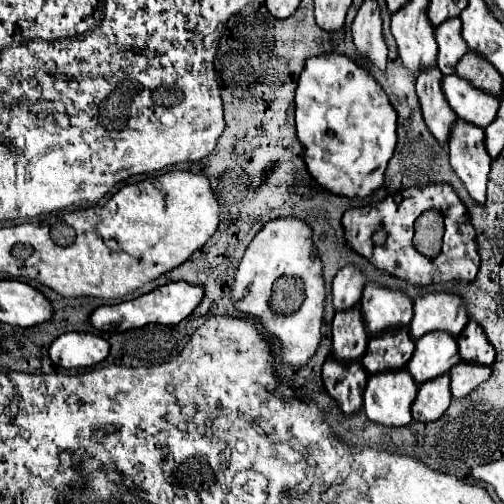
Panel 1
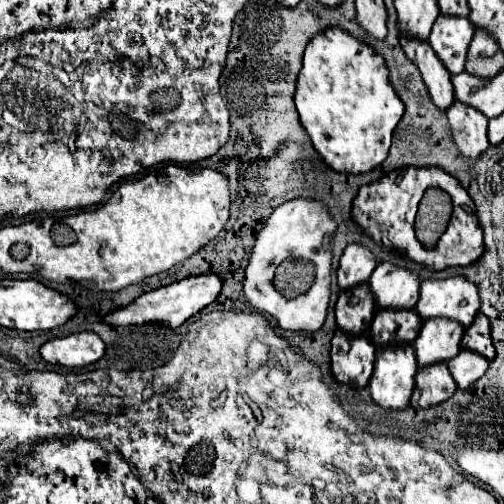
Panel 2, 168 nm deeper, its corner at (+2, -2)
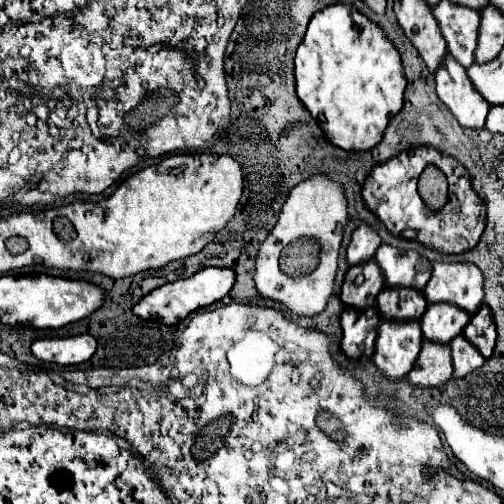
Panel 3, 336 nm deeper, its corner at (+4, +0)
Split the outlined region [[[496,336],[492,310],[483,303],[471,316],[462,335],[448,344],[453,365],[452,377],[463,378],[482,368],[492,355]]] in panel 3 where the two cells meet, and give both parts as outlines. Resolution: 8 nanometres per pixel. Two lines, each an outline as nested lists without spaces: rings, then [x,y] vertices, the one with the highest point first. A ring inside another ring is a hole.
[[[487,304],[481,305],[477,312],[473,313],[463,333],[470,344],[477,348],[483,358],[489,359],[496,344],[496,327],[493,321],[492,310]]]
[[[463,335],[453,338],[448,345],[452,357],[452,377],[463,378],[486,364],[486,359],[483,358],[483,355]]]

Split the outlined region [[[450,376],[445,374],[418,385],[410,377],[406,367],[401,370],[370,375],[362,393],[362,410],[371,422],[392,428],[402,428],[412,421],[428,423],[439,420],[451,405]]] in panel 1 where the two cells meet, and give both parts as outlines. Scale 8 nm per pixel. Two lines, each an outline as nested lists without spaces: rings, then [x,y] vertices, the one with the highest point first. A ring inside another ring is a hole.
[[[406,367],[370,375],[362,393],[362,410],[366,418],[375,424],[402,428],[413,421],[411,405],[417,392],[418,384]]]
[[[445,374],[418,385],[411,413],[413,421],[428,423],[439,420],[451,405],[450,376]]]

